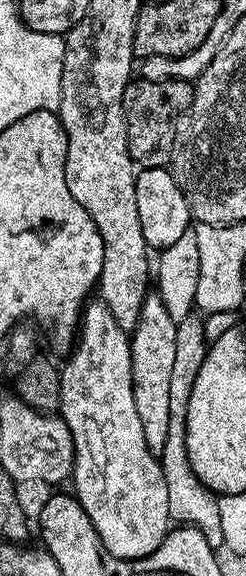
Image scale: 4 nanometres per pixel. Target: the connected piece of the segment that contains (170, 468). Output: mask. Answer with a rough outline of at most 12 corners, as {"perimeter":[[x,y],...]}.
{"perimeter":[[177,325],[169,425],[159,455],[172,521],[223,545],[219,498],[189,463],[187,413],[209,343]]}

